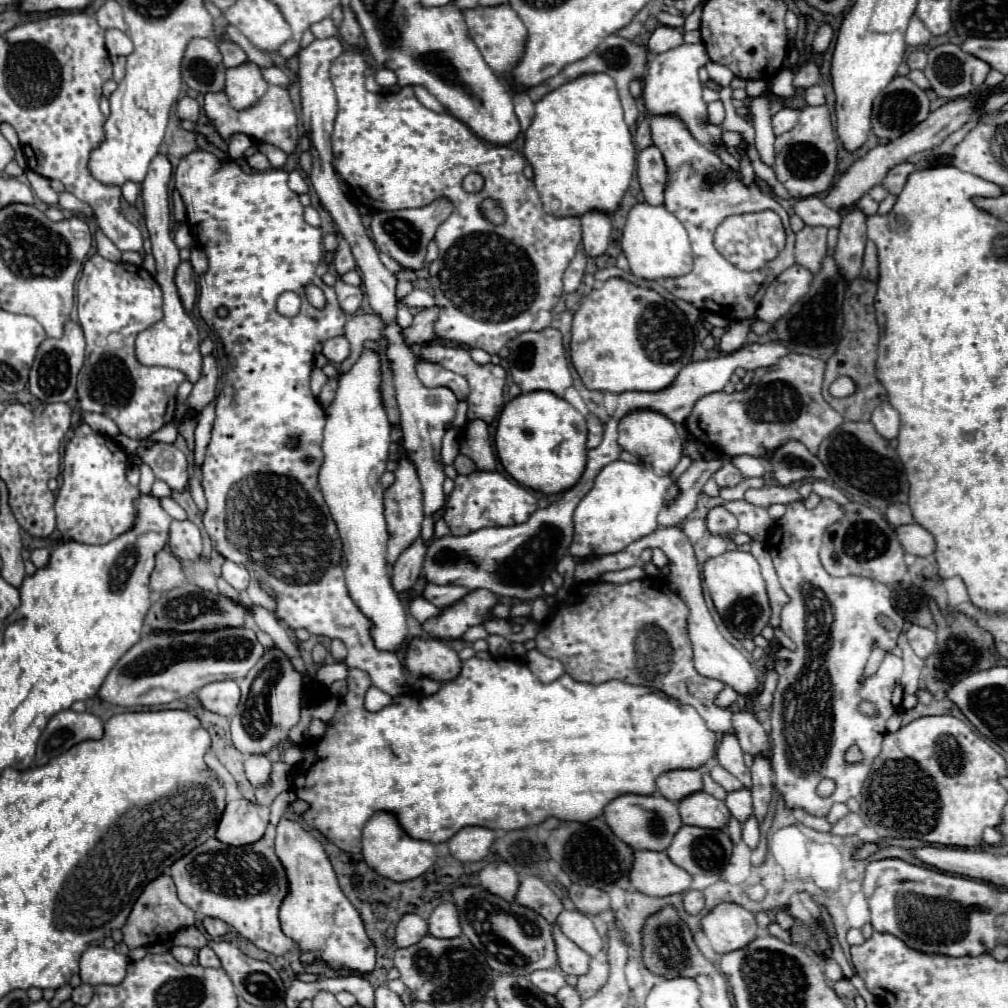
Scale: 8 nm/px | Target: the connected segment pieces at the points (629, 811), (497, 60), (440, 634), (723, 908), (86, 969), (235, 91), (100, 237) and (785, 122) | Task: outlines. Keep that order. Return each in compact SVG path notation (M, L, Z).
M620 795L604 807L604 819L620 841L626 841L626 845L630 845L632 849L652 851L664 851L682 825L676 803L662 795Z
M476 5L474 9L464 11L464 21L468 27L468 35L480 49L484 61L494 73L508 73L516 61L522 57L524 51L524 41L526 41L526 27L520 21L518 13L508 5L494 5L494 7L482 7Z
M476 589L462 601L462 605L454 605L454 609L444 609L442 615L426 621L422 629L436 639L460 639L464 631L472 625L482 625L490 617L490 609L498 599L494 593L486 593L486 589Z
M720 903L702 917L702 931L712 949L722 955L748 945L758 935L758 925L754 915L744 907L736 903Z
M90 947L80 957L80 977L88 985L118 985L124 981L128 957L106 947Z
M248 61L246 65L240 65L238 69L226 71L226 95L230 101L230 107L236 111L244 111L254 107L262 95L266 93L268 85L262 79L262 73L256 63Z
M98 231L96 233L96 243L98 243L98 253L104 257L104 259L108 259L108 261L120 261L120 257L122 257L122 253L116 249L116 245L102 233L102 231Z
M780 109L774 117L772 117L772 127L774 127L774 133L776 135L782 135L786 131L790 131L798 121L798 111L794 109Z

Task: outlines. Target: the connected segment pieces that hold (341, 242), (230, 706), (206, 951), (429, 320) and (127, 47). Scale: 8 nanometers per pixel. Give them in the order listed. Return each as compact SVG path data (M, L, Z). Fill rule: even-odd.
M336 233L336 239L338 239L338 249L334 253L334 267L336 267L338 275L342 275L342 273L354 269L356 267L356 261L352 257L352 251L350 251L348 241L340 233Z
M218 681L208 683L202 689L198 689L198 701L204 709L218 715L232 715L238 705L238 685L234 681Z
M202 947L198 951L198 961L202 967L220 967L220 959L216 957L216 953L210 947Z
M438 307L422 309L414 315L414 321L408 329L404 329L404 337L410 345L424 345L434 339L434 321L438 319Z
M108 29L106 31L106 49L110 55L130 55L134 51L134 45L124 31Z

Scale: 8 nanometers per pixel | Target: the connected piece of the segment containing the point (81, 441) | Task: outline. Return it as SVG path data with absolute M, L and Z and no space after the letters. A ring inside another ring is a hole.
M84 421L76 427L64 447L64 469L62 487L56 495L56 529L62 541L78 541L86 545L108 543L136 525L136 499L140 497L138 487L126 479L128 455L112 439L94 433Z

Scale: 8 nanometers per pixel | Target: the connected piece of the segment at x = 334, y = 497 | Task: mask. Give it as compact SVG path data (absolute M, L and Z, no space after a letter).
M364 349L360 359L350 367L350 371L340 373L338 377L338 389L334 401L326 407L326 427L324 427L324 443L322 453L324 461L318 473L320 489L324 493L326 505L336 521L340 539L342 539L345 562L345 581L350 591L350 597L356 601L356 605L374 621L374 643L382 651L396 651L402 641L406 639L406 615L404 607L400 603L398 593L394 591L388 575L386 565L386 541L388 541L388 525L384 517L384 487L380 485L380 477L386 471L390 447L390 431L392 425L386 417L386 409L382 405L382 369L380 369L380 355L374 349Z

